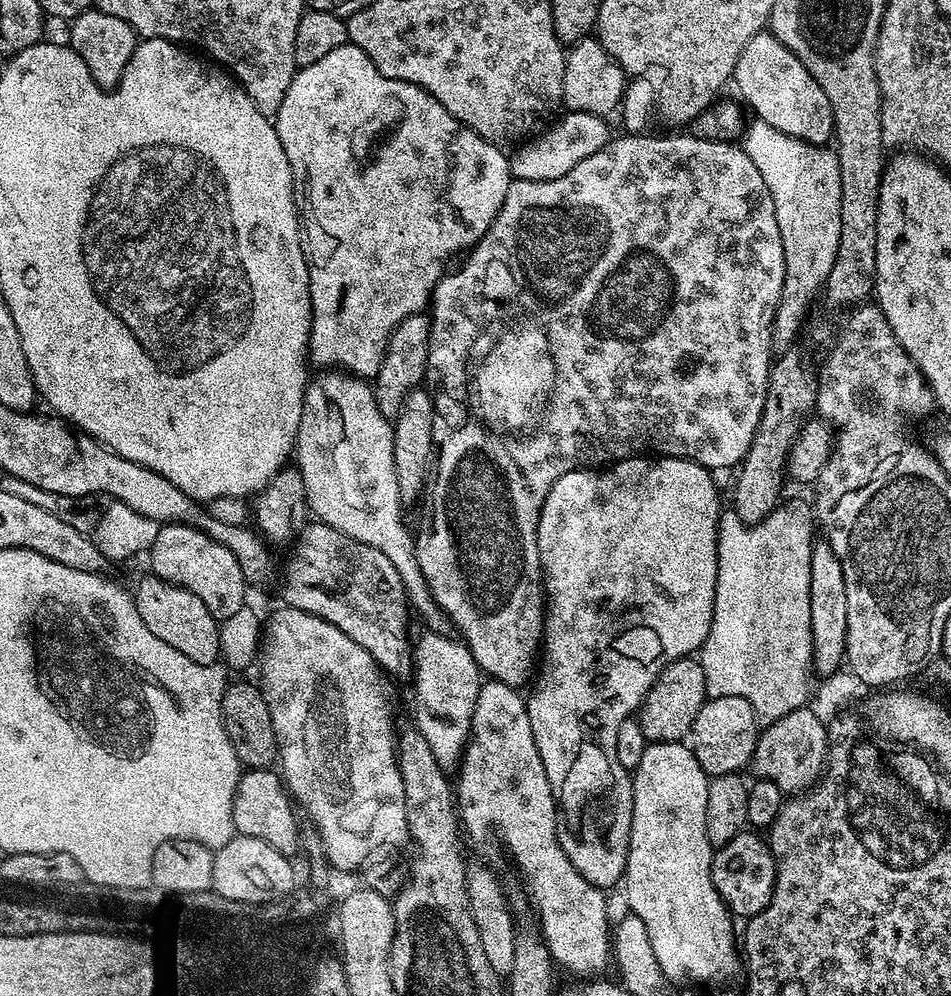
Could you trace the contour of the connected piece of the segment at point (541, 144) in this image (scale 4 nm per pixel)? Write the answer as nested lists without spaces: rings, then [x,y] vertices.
[[[568,112],[564,114],[558,122],[554,123],[548,130],[540,133],[538,136],[533,135],[519,143],[509,155],[509,168],[513,179],[522,181],[554,181],[556,178],[562,178],[563,174],[568,174],[570,170],[588,158],[591,154],[597,153],[602,146],[608,143],[610,133],[606,126],[607,121],[601,117],[585,112]]]

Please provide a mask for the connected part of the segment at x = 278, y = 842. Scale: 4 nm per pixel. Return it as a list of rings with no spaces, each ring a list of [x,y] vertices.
[[[253,768],[241,775],[234,802],[232,803],[232,826],[239,835],[262,838],[274,850],[285,854],[299,849],[302,844],[302,824],[296,821],[290,795],[279,771],[272,768]]]

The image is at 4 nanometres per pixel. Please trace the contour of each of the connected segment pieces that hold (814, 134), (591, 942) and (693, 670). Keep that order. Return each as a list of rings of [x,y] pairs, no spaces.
[[[771,30],[754,34],[750,42],[738,54],[738,62],[732,71],[732,80],[740,91],[739,99],[752,107],[752,116],[762,122],[770,122],[774,130],[790,134],[790,138],[804,140],[808,144],[827,145],[833,139],[832,107],[830,98],[822,91],[822,86],[798,62],[798,58]]]
[[[491,678],[480,685],[477,705],[474,706],[471,737],[458,763],[460,777],[454,780],[454,804],[463,831],[472,840],[484,840],[492,831],[500,835],[508,847],[514,863],[520,867],[528,892],[536,903],[540,915],[540,932],[548,953],[557,965],[580,978],[588,978],[603,966],[610,956],[610,921],[606,910],[606,896],[594,887],[574,867],[560,844],[558,835],[558,805],[556,793],[546,778],[546,766],[538,754],[534,742],[534,730],[530,730],[530,714],[525,697],[519,696],[511,684],[503,684]]]
[[[684,656],[670,662],[638,709],[642,734],[653,744],[675,744],[683,741],[691,733],[694,718],[698,718],[698,710],[702,710],[707,696],[706,678],[699,659]]]

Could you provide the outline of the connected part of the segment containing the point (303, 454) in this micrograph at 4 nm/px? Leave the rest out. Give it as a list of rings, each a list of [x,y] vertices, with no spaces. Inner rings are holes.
[[[328,370],[320,375],[324,376],[317,380],[315,377],[304,389],[302,418],[294,445],[294,460],[304,483],[306,503],[313,513],[320,515],[317,516],[319,523],[328,524],[334,530],[386,554],[402,578],[411,607],[420,611],[420,616],[428,623],[426,625],[429,629],[443,629],[446,616],[436,604],[430,586],[418,566],[413,533],[404,525],[405,505],[400,498],[398,474],[394,470],[393,421],[382,414],[373,385],[367,379],[343,370]]]

